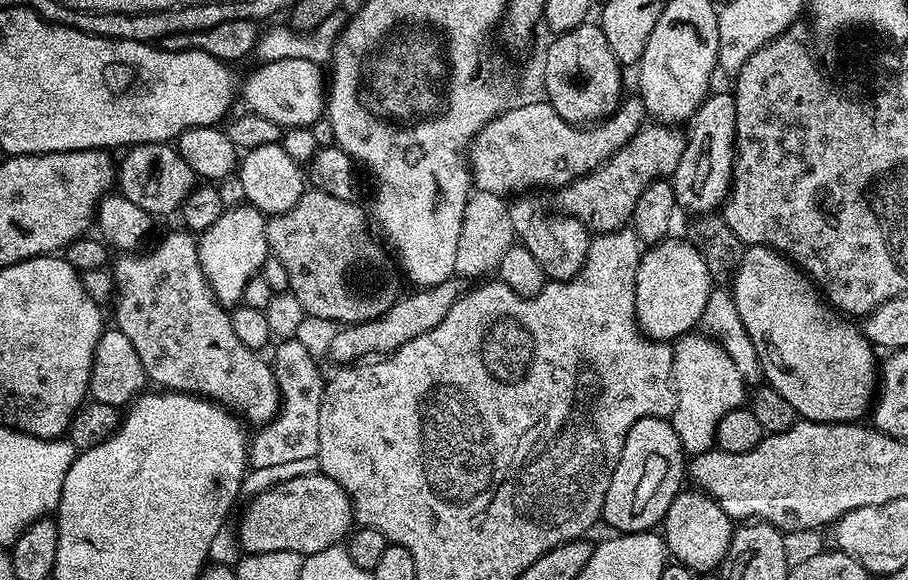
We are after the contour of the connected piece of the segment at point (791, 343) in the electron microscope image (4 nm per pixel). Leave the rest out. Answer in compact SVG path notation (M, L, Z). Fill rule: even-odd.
M766 244L747 245L740 253L740 264L736 268L736 275L730 281L730 291L734 302L738 306L742 326L746 326L746 330L750 334L750 342L754 342L754 350L758 354L763 379L774 390L778 390L778 394L782 394L782 398L786 398L786 402L790 402L790 406L794 406L797 417L816 420L820 424L847 424L859 421L861 419L860 415L864 411L865 415L873 407L874 397L878 392L878 360L876 364L875 354L877 355L877 353L874 351L873 344L865 338L863 331L857 325L855 328L854 325L847 324L847 322L852 322L845 319L837 309L828 303L827 299L818 291L817 285L803 271L798 270L787 256L777 252L775 248L768 247Z

